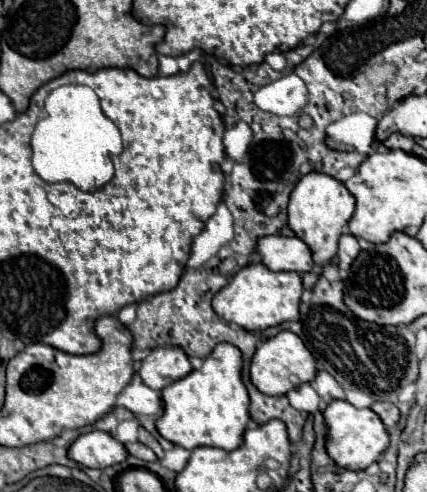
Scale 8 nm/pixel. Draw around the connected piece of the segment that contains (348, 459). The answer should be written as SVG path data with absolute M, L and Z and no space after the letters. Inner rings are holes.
M333 400L325 410L325 422L329 428L327 452L329 456L343 468L351 470L365 470L387 450L389 434L381 422L381 418L371 408L355 408L345 400Z

